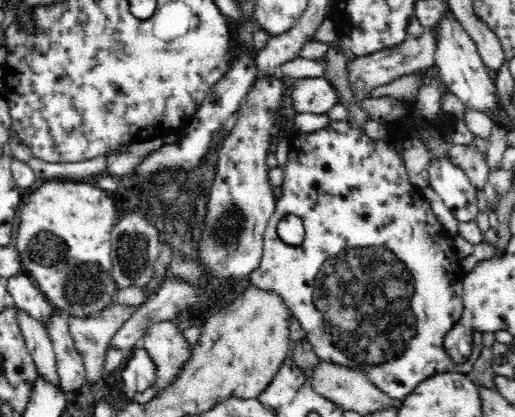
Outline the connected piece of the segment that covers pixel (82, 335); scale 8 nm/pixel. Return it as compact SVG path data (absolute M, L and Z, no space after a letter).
M113 303L97 316L69 317L70 332L74 336L76 348L82 352L88 381L94 383L102 376L101 367L108 351L110 338L124 321L130 319L135 308L132 305Z

